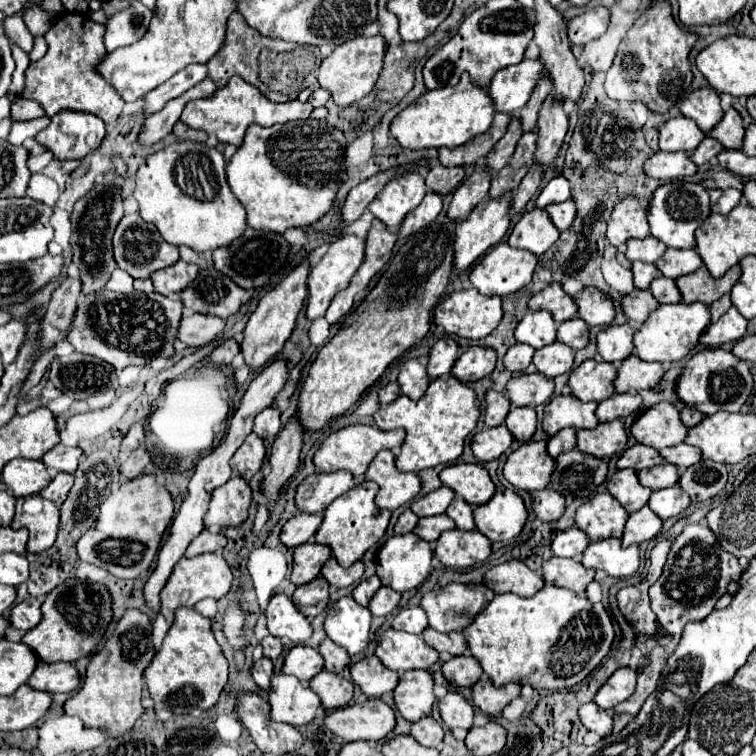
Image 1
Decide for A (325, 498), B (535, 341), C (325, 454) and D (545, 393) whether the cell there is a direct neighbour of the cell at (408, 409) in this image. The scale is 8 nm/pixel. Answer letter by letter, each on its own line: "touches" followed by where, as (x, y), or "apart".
A: apart
B: apart
C: touches (392, 429)
D: apart

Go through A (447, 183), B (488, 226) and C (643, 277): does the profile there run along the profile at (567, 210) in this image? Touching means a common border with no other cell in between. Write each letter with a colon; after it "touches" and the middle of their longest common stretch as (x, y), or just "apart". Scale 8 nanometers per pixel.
A: apart
B: apart
C: apart

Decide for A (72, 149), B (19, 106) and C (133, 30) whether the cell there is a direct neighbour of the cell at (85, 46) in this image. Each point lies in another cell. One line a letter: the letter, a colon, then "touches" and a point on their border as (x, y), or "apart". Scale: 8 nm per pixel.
A: touches (83, 111)
B: touches (35, 103)
C: touches (103, 39)

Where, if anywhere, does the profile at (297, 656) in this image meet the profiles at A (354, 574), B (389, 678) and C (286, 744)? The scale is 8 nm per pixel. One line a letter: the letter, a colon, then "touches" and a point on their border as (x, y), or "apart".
A: apart
B: apart
C: apart

